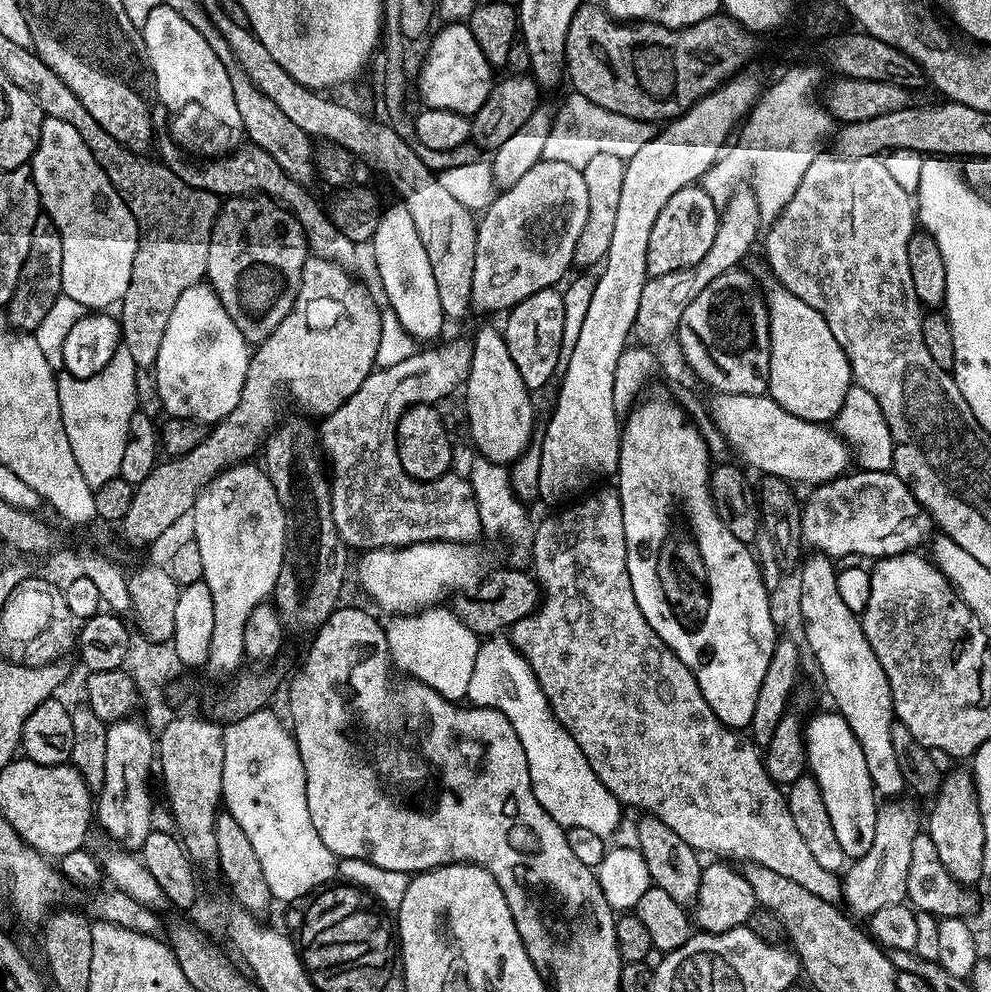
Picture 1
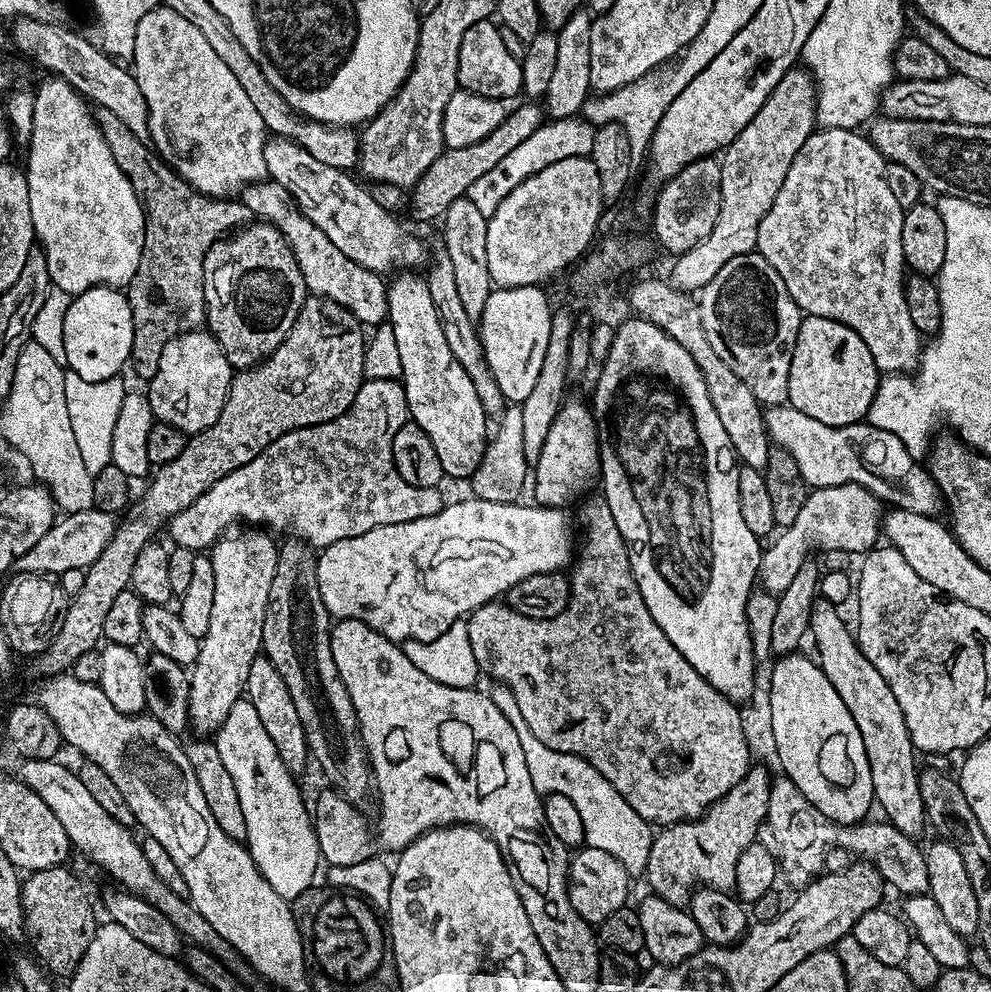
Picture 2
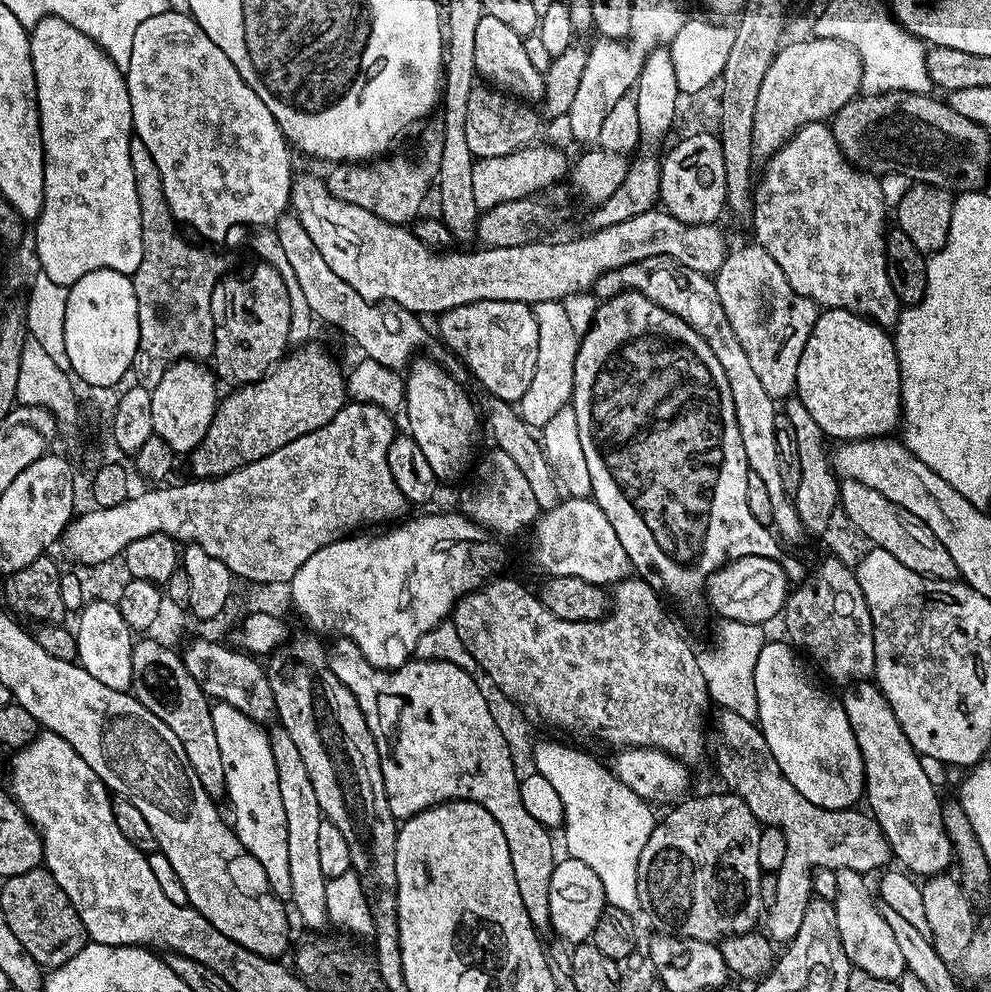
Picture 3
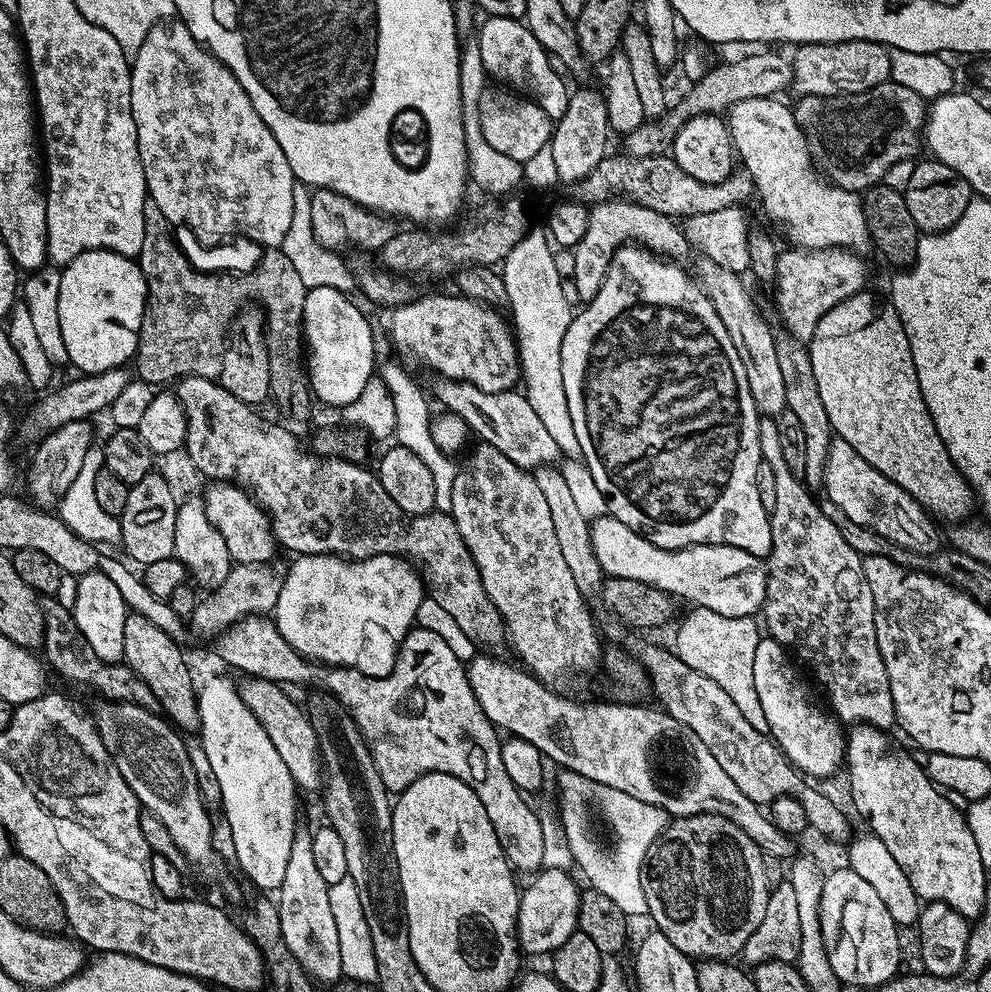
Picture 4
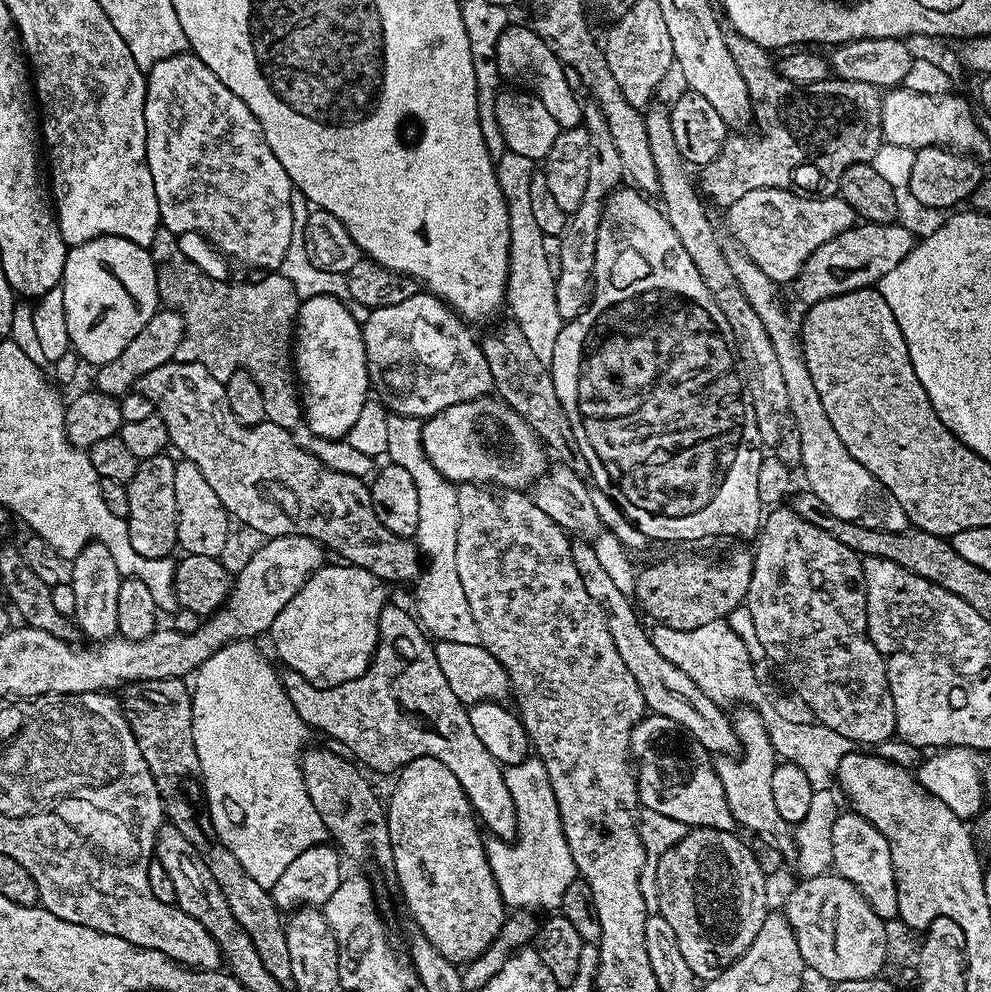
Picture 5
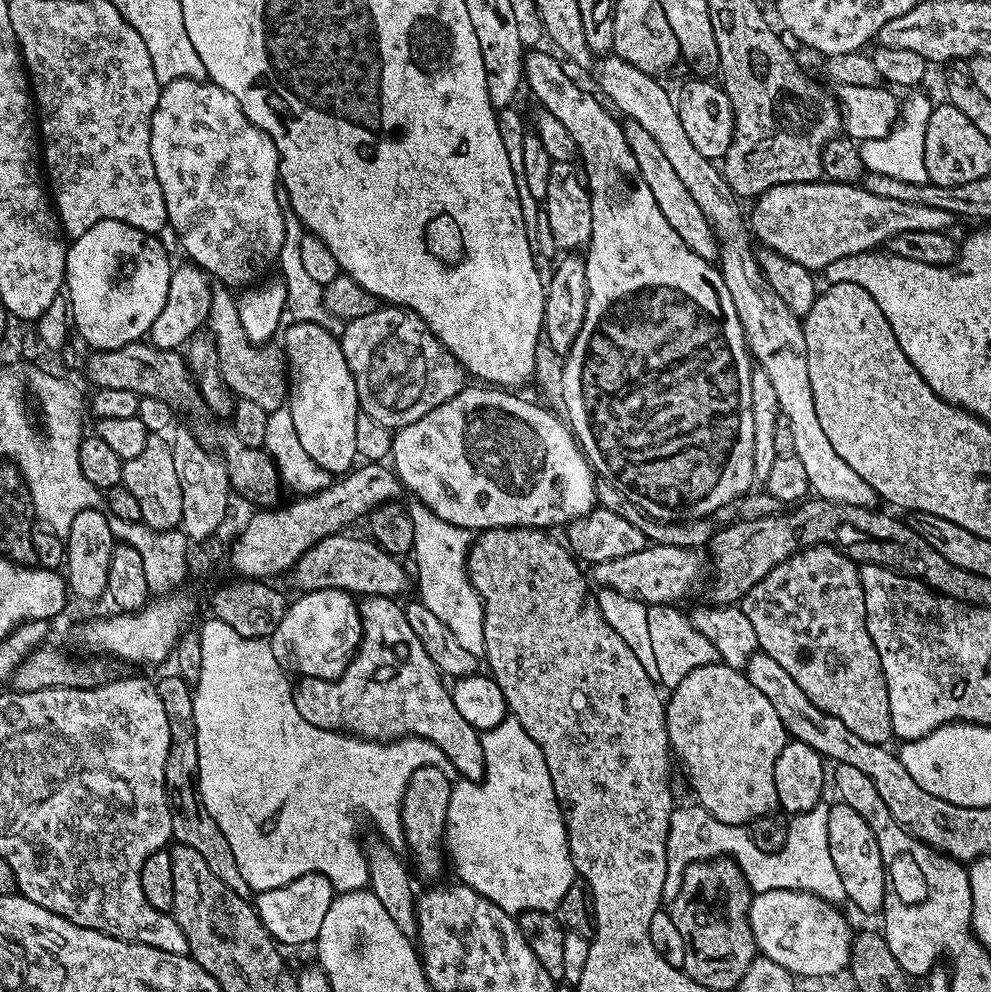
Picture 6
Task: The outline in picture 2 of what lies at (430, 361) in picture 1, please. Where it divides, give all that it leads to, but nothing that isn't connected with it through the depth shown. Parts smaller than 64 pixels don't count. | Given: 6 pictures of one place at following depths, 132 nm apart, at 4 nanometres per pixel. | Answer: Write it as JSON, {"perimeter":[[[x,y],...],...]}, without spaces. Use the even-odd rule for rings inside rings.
{"perimeter":[[[365,379],[354,402],[341,416],[325,424],[282,434],[282,438],[266,446],[266,450],[262,450],[254,462],[238,466],[238,470],[226,474],[226,478],[214,482],[214,486],[210,486],[210,490],[206,490],[198,502],[190,502],[186,510],[182,510],[166,525],[166,532],[172,535],[171,543],[177,548],[208,550],[236,526],[231,524],[245,520],[248,523],[245,525],[263,526],[273,533],[292,531],[288,533],[293,537],[303,540],[314,550],[322,550],[342,538],[358,538],[358,534],[366,534],[366,530],[374,530],[378,526],[394,526],[394,522],[414,522],[414,518],[430,518],[430,514],[438,514],[446,503],[445,497],[440,497],[441,489],[410,486],[410,482],[406,482],[406,478],[402,478],[394,466],[392,416],[408,416],[403,383],[399,379]]]}

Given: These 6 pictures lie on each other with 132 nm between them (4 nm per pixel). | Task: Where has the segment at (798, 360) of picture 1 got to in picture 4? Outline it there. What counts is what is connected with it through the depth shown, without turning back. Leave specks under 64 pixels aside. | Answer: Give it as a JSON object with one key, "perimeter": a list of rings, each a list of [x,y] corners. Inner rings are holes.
{"perimeter":[[[871,290],[854,294],[850,298],[838,302],[838,306],[826,310],[826,314],[822,314],[822,318],[818,322],[811,340],[807,341],[806,347],[810,354],[810,366],[814,366],[814,379],[818,382],[818,394],[822,398],[822,406],[826,406],[826,414],[832,423],[833,433],[839,439],[850,442],[850,446],[854,446],[854,450],[858,450],[858,454],[862,458],[866,458],[866,462],[870,462],[870,466],[874,466],[874,470],[886,474],[886,478],[890,478],[890,482],[902,486],[902,490],[906,490],[906,494],[913,496],[924,507],[924,511],[929,516],[935,518],[937,521],[967,521],[971,517],[968,515],[972,512],[972,504],[974,508],[974,493],[966,482],[964,475],[958,470],[958,466],[954,466],[954,462],[950,458],[944,443],[938,438],[938,432],[934,426],[934,422],[930,418],[930,412],[926,406],[926,402],[922,398],[922,390],[918,386],[918,374],[914,370],[914,358],[910,354],[910,342],[906,338],[906,330],[898,318],[896,307],[885,299],[885,297],[883,300],[882,297],[875,296]]]}

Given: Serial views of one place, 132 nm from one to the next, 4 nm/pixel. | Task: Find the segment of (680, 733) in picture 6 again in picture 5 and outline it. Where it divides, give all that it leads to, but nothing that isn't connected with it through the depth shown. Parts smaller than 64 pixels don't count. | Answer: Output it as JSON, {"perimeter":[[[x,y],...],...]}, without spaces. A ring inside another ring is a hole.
{"perimeter":[[[755,710],[737,712],[740,713],[735,713],[734,723],[740,760],[720,758],[715,761],[716,774],[725,790],[726,802],[729,803],[733,817],[741,829],[749,828],[753,837],[770,842],[785,858],[795,857],[798,849],[793,825],[787,824],[782,814],[778,814],[778,809],[774,806],[774,794],[770,790],[770,778],[776,769],[778,757],[766,726]]]}

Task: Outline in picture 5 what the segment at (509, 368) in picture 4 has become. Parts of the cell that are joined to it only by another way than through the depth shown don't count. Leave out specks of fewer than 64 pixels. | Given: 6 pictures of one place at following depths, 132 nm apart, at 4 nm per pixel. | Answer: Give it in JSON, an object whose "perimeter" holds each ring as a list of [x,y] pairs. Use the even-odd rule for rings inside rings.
{"perimeter":[[[417,290],[413,296],[406,298],[406,302],[398,302],[395,306],[382,306],[381,308],[371,309],[369,318],[362,327],[365,342],[366,366],[368,367],[371,391],[377,397],[383,398],[386,401],[386,408],[389,413],[396,413],[400,416],[427,418],[438,414],[442,410],[446,410],[450,406],[454,406],[458,402],[477,400],[478,397],[489,395],[493,391],[490,366],[487,365],[486,355],[483,354],[481,341],[476,336],[475,338],[472,337],[472,332],[468,329],[471,327],[461,317],[457,316],[444,301],[432,295],[427,290]]]}

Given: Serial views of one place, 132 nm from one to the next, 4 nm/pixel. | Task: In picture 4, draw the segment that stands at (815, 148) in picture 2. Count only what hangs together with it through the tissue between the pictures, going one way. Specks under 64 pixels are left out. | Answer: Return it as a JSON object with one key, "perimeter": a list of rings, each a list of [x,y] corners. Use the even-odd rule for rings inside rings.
{"perimeter":[[[771,96],[746,98],[732,105],[726,113],[728,132],[732,135],[732,147],[735,155],[742,163],[743,171],[752,180],[755,195],[760,196],[760,204],[764,212],[776,224],[781,224],[788,231],[795,247],[800,250],[815,250],[817,248],[842,248],[856,250],[859,244],[868,244],[870,237],[866,218],[864,217],[864,202],[857,193],[840,188],[831,183],[827,176],[821,174],[808,150],[808,143],[802,130],[796,125],[796,113],[791,107],[783,104],[783,99]]]}

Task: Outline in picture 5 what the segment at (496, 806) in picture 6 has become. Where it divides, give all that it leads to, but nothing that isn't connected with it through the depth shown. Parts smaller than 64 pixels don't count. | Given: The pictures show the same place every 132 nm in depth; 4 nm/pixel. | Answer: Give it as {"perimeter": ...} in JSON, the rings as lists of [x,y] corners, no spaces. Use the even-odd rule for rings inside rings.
{"perimeter":[[[527,758],[517,765],[505,767],[504,781],[506,790],[510,790],[510,798],[514,798],[516,803],[516,839],[514,842],[495,838],[487,841],[488,861],[494,882],[498,882],[498,890],[509,909],[559,909],[566,886],[578,879],[578,873],[570,846],[566,846],[558,802],[554,802],[554,790],[550,790],[546,766],[539,758]],[[546,830],[550,830],[548,844]]]}

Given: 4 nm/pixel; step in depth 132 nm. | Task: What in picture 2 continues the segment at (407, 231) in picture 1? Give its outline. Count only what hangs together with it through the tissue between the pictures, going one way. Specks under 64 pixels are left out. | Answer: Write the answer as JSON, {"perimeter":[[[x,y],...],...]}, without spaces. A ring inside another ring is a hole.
{"perimeter":[[[404,270],[387,281],[388,318],[386,322],[393,328],[395,341],[398,344],[402,362],[399,379],[404,385],[408,416],[411,423],[418,425],[426,434],[426,438],[430,438],[430,443],[434,446],[434,454],[438,454],[438,462],[442,462],[445,477],[453,476],[456,480],[467,481],[475,474],[483,460],[486,441],[490,436],[490,428],[488,430],[490,418],[485,414],[482,402],[474,391],[474,382],[470,382],[470,376],[466,374],[466,370],[462,370],[458,358],[450,354],[446,334],[442,334],[442,324],[438,318],[436,303],[434,298],[430,298],[427,279],[423,275],[416,275],[420,274],[412,270]]]}

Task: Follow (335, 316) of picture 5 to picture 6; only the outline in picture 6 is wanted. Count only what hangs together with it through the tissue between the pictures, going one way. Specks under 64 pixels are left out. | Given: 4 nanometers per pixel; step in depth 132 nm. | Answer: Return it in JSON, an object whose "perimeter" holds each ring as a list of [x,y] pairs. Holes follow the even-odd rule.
{"perimeter":[[[293,321],[289,325],[282,332],[282,350],[289,374],[288,407],[298,441],[318,466],[333,476],[345,475],[358,458],[356,420],[360,413],[360,399],[357,383],[349,372],[336,336],[316,323]]]}

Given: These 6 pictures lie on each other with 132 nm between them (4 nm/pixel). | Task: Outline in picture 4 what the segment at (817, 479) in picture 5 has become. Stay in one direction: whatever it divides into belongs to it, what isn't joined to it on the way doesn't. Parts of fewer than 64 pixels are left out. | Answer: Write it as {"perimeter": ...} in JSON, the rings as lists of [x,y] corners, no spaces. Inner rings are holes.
{"perimeter":[[[836,438],[829,445],[822,492],[826,499],[838,506],[838,510],[842,510],[842,514],[846,514],[846,518],[850,518],[850,522],[858,522],[858,526],[874,530],[874,534],[886,538],[891,544],[913,554],[937,551],[939,544],[936,543],[940,536],[936,533],[937,525],[933,517],[924,511],[913,496],[906,494],[902,486],[890,482],[886,474],[874,470],[874,466],[870,466],[870,462],[866,462],[866,458],[862,458],[858,450],[850,446],[850,442]]]}

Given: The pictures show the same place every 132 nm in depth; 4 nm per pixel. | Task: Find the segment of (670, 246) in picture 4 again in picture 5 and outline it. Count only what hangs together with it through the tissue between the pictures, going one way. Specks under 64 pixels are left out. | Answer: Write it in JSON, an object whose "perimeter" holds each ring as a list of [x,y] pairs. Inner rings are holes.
{"perimeter":[[[588,98],[582,104],[582,127],[588,131],[590,138],[590,174],[586,178],[586,194],[582,194],[582,206],[578,206],[576,212],[567,217],[564,231],[558,237],[560,243],[560,264],[555,269],[556,289],[554,298],[558,298],[558,314],[561,321],[567,322],[578,318],[588,307],[590,293],[594,288],[594,273],[596,271],[596,231],[600,225],[600,215],[604,209],[604,202],[608,196],[621,187],[626,173],[622,166],[622,157],[618,155],[618,146],[614,146],[614,138],[610,135],[610,126],[606,126],[606,116],[602,114],[602,106],[598,102]]]}

